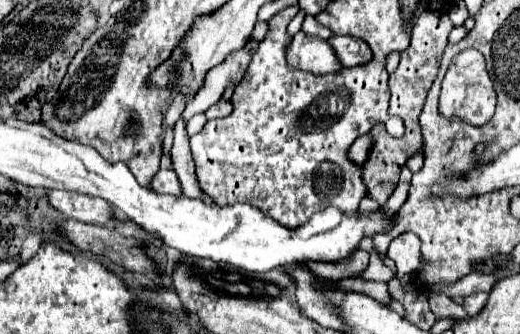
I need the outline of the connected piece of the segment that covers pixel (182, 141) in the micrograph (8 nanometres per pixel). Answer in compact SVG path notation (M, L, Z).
M180 118L174 126L174 146L172 146L172 164L174 164L174 172L180 178L182 184L182 192L186 196L198 196L202 200L206 200L208 204L212 202L204 192L200 192L198 180L196 180L196 172L194 172L194 160L190 156L190 146L188 146L188 134L186 134L186 120Z

